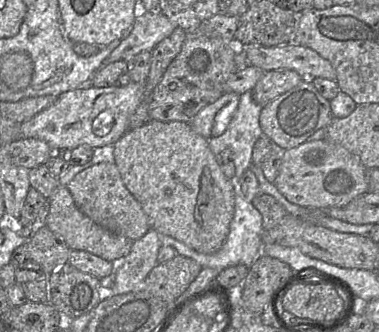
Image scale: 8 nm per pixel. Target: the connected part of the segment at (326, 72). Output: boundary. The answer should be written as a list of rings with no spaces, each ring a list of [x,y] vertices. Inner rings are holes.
[[[296,43],[280,46],[263,47],[245,46],[248,63],[265,72],[289,69],[298,72],[305,80],[326,78],[336,80],[332,64],[316,51]]]

